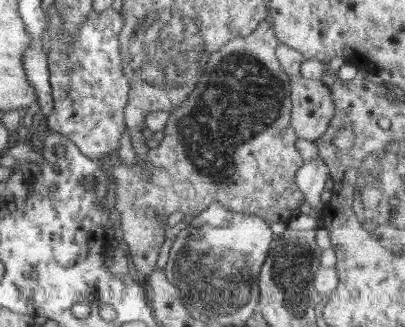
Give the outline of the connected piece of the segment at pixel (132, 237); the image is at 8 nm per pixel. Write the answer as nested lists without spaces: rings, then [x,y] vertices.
[[[270,18],[263,21],[250,36],[238,37],[233,41],[229,41],[221,50],[212,54],[209,59],[209,66],[205,69],[205,74],[202,75],[202,82],[199,84],[197,90],[194,90],[193,94],[189,95],[189,102],[184,102],[179,109],[175,109],[171,112],[169,122],[164,129],[164,137],[160,141],[160,144],[156,148],[151,149],[150,152],[150,162],[155,166],[152,176],[146,176],[144,170],[142,170],[140,161],[143,160],[143,157],[139,157],[139,154],[136,154],[136,162],[133,167],[127,166],[127,164],[121,162],[119,159],[119,165],[113,166],[113,169],[111,169],[109,176],[111,182],[113,182],[112,208],[115,220],[122,230],[122,239],[128,246],[133,271],[140,276],[146,275],[148,277],[155,271],[155,265],[157,265],[157,258],[159,258],[161,246],[165,244],[165,238],[167,238],[167,236],[165,236],[165,231],[167,229],[163,220],[167,220],[172,212],[181,212],[184,215],[189,214],[194,217],[201,214],[201,212],[205,212],[205,208],[209,208],[209,204],[219,202],[228,210],[255,214],[263,217],[269,223],[281,221],[283,224],[287,225],[292,214],[298,212],[303,202],[307,202],[305,194],[301,192],[301,188],[299,184],[297,184],[297,176],[305,160],[303,160],[303,156],[301,156],[301,152],[299,152],[297,148],[299,135],[292,127],[292,81],[294,78],[284,69],[280,63],[280,59],[277,58],[277,47],[280,43]]]

